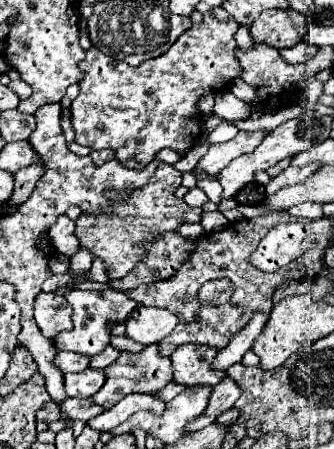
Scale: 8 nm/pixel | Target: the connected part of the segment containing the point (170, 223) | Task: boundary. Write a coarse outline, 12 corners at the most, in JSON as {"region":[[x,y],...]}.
{"region":[[160,163],[144,187],[74,223],[80,249],[110,279],[144,255],[142,241],[200,221],[174,195],[182,173]]}

